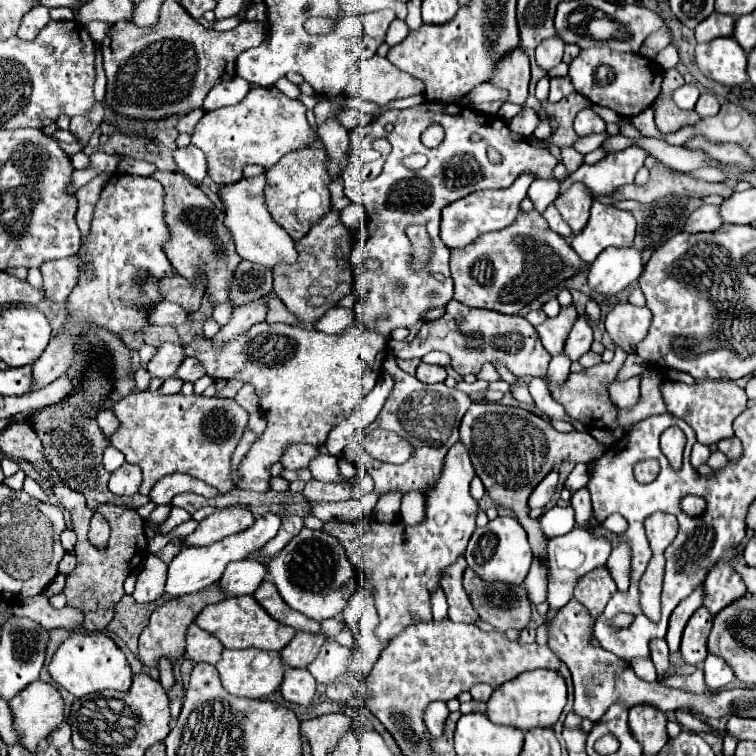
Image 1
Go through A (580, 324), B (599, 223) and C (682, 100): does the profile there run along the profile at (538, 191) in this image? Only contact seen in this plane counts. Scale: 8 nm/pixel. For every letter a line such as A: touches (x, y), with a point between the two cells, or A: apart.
A: apart
B: apart
C: apart

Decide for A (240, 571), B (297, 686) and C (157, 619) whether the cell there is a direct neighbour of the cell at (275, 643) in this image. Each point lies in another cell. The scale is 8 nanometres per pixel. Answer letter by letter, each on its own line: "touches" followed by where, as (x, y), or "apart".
A: touches (239, 596)
B: apart
C: touches (208, 605)

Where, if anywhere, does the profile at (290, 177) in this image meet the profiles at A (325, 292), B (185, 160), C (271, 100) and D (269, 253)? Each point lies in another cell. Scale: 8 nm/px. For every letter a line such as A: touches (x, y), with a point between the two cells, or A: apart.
A: touches (313, 225)
B: apart
C: touches (284, 155)
D: touches (270, 212)

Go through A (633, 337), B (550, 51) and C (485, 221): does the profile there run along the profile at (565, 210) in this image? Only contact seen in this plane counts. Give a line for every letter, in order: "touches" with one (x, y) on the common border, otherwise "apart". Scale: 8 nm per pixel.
A: apart
B: apart
C: apart

